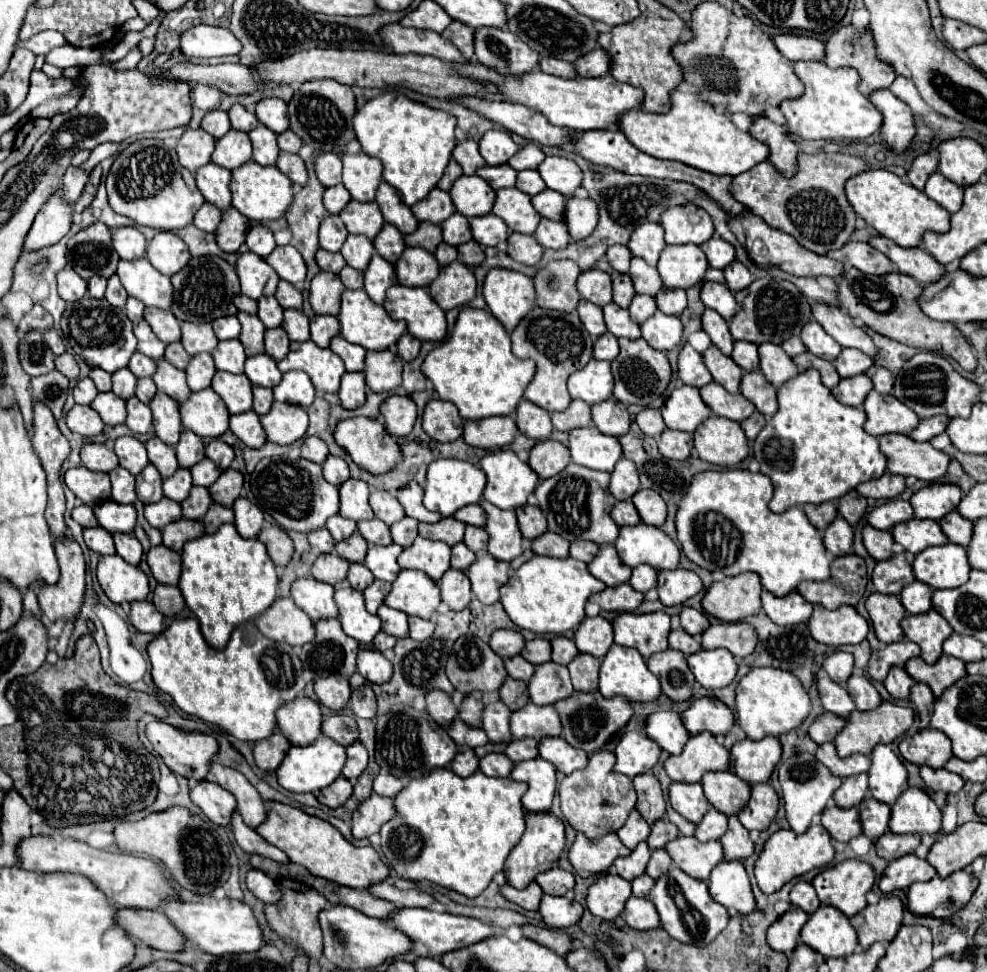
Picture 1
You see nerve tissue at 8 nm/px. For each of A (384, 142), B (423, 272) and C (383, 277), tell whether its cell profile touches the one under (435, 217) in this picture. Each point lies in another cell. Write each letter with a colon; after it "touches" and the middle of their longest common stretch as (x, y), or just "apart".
A: touches (425, 197)
B: apart
C: apart

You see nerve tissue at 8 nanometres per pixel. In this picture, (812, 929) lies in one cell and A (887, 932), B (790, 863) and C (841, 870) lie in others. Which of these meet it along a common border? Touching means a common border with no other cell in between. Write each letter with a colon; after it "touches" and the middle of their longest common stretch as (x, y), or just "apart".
A: touches (855, 931)
B: apart
C: touches (837, 908)

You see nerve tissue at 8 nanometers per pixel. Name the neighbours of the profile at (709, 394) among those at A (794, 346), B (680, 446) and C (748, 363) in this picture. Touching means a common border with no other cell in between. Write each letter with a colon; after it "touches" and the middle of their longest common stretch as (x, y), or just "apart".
A: apart
B: apart
C: apart

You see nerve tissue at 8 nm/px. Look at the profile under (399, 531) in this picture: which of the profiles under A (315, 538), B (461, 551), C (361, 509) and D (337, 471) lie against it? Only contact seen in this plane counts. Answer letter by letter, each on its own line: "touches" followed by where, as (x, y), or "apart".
A: apart
B: apart
C: apart
D: apart

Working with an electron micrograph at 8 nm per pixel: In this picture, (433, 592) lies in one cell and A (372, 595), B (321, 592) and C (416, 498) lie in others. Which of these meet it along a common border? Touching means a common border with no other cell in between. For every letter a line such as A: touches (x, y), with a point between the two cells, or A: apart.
A: touches (388, 592)
B: apart
C: apart

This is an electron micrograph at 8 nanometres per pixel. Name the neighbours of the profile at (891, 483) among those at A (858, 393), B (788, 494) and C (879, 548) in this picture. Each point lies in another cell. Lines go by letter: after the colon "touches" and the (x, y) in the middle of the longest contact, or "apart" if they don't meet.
A: apart
B: touches (868, 480)
C: apart

